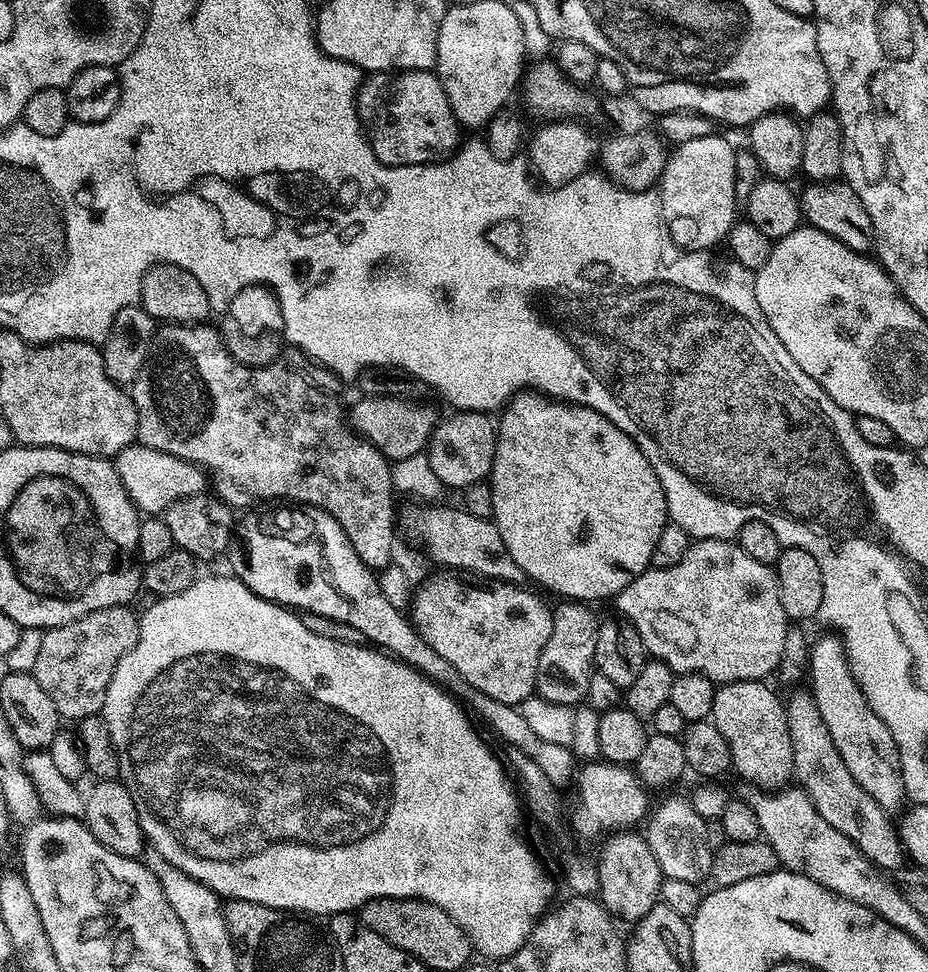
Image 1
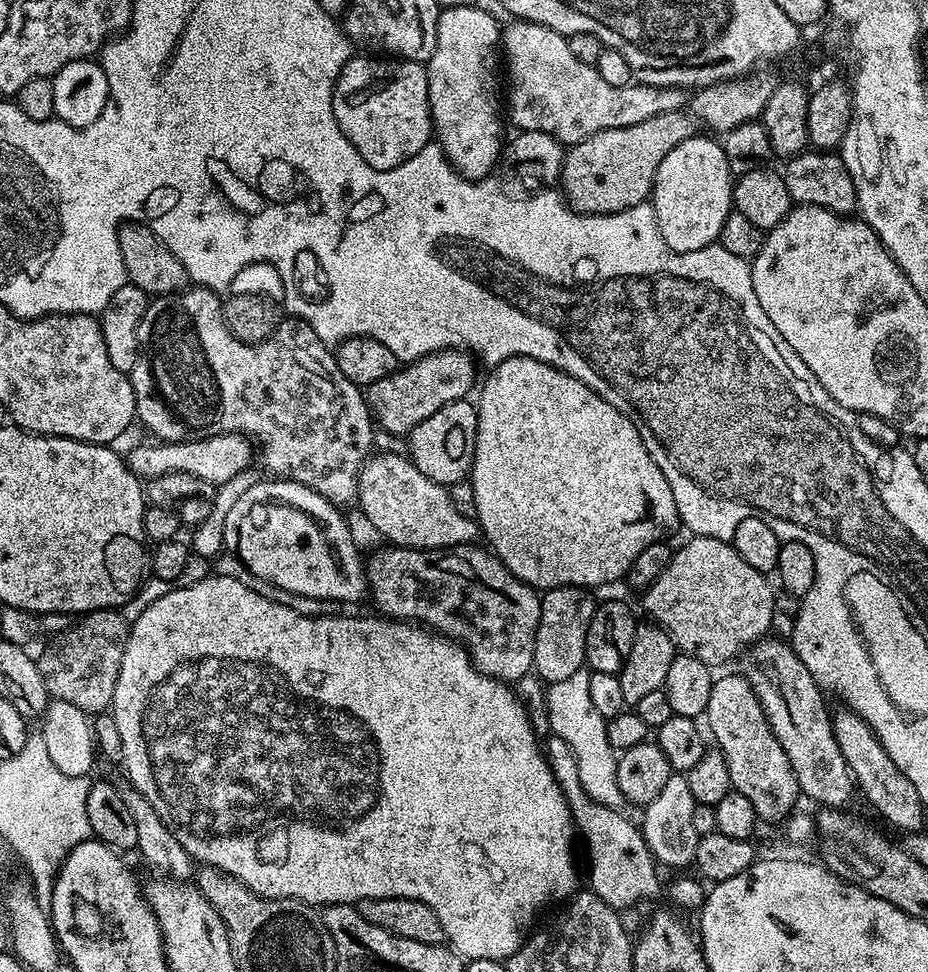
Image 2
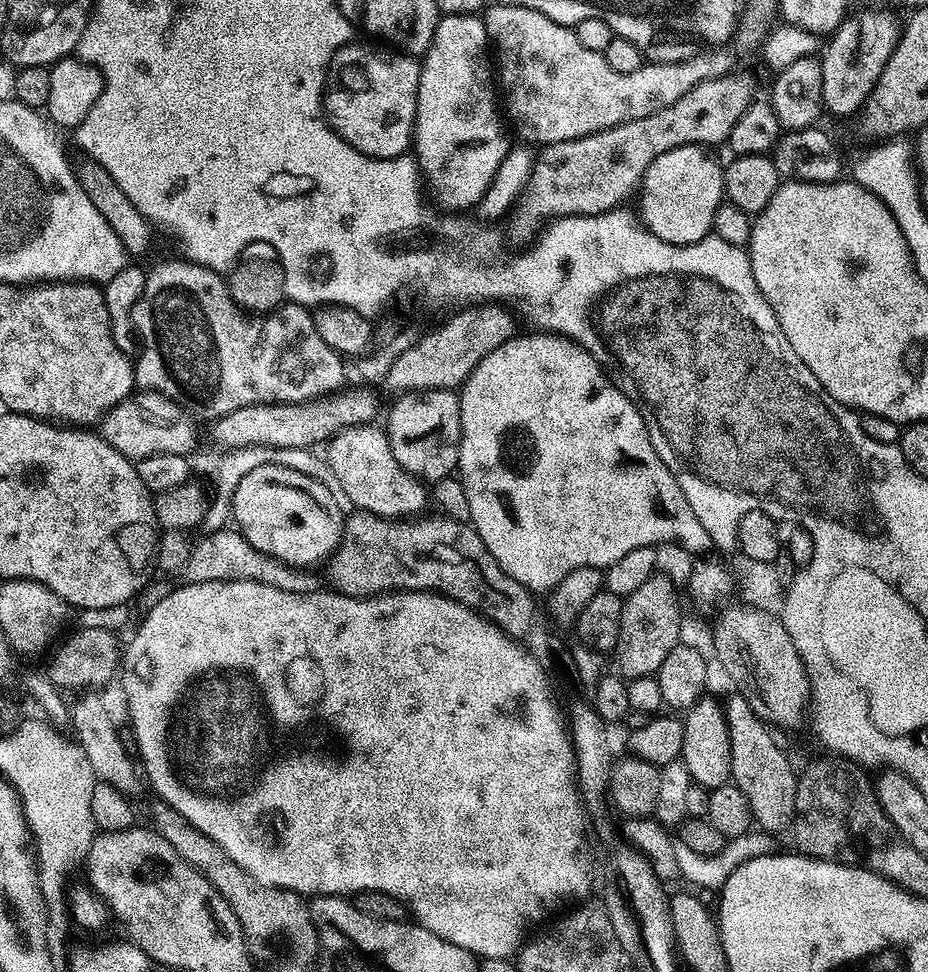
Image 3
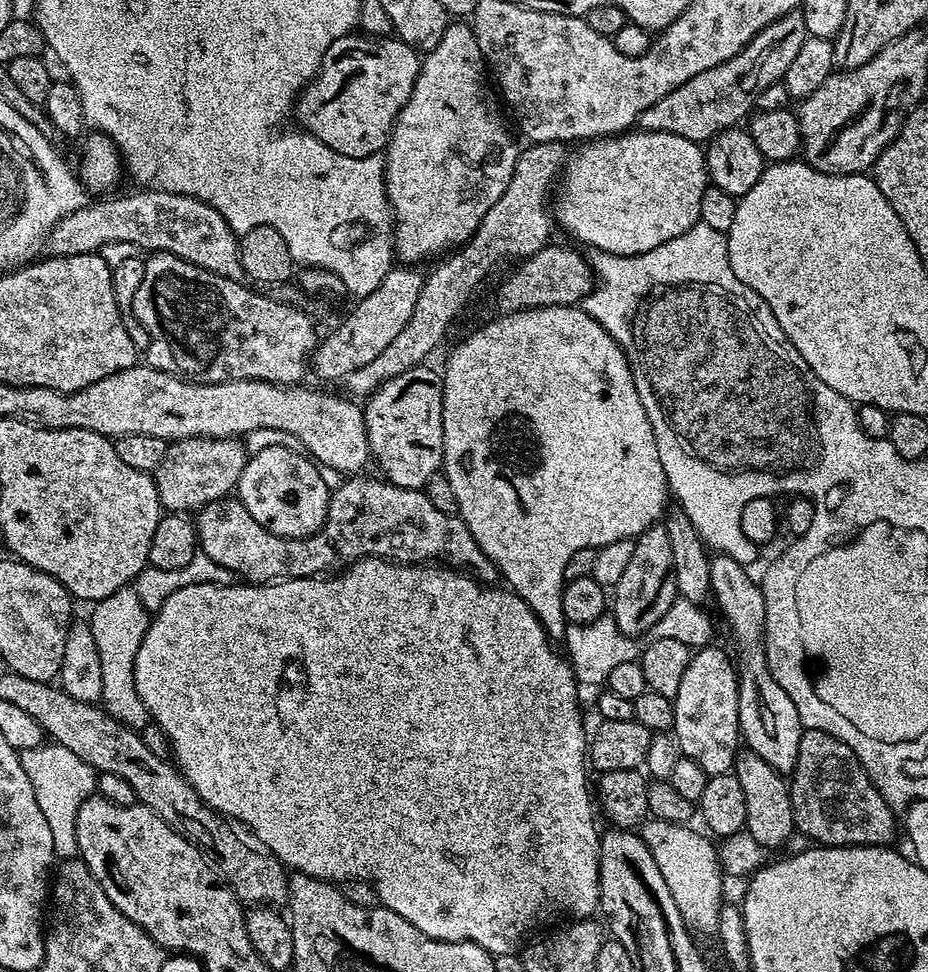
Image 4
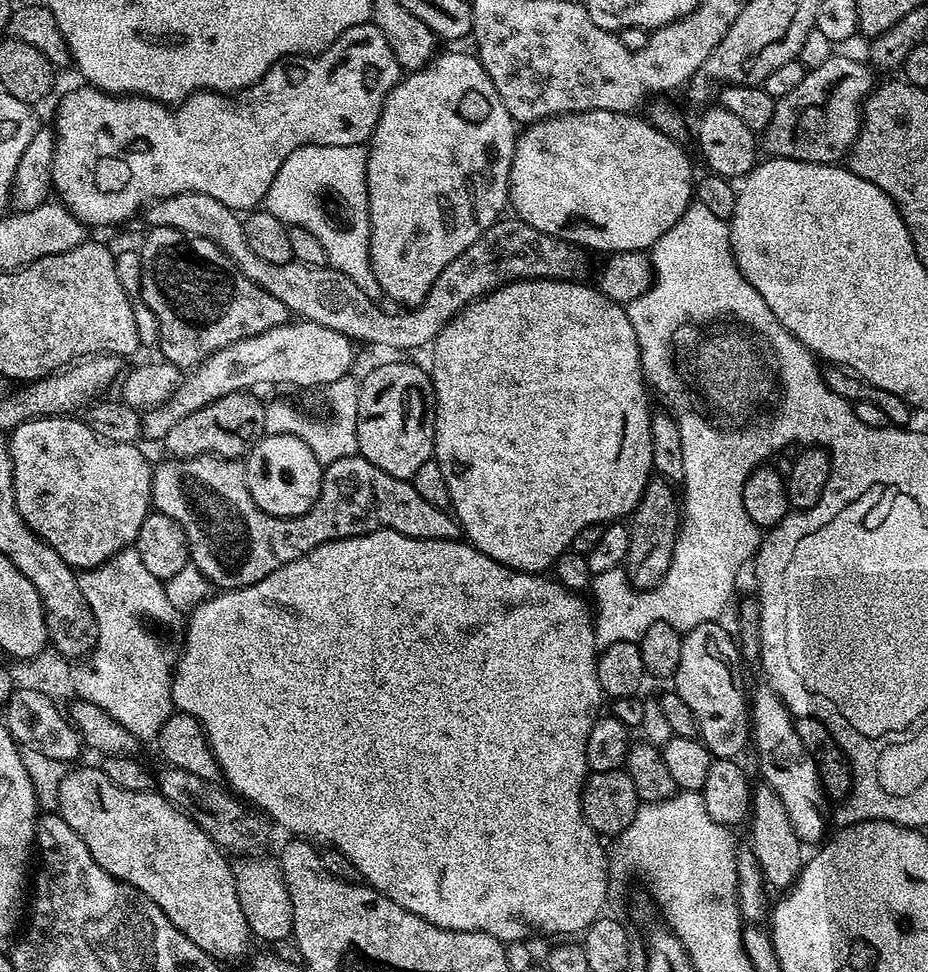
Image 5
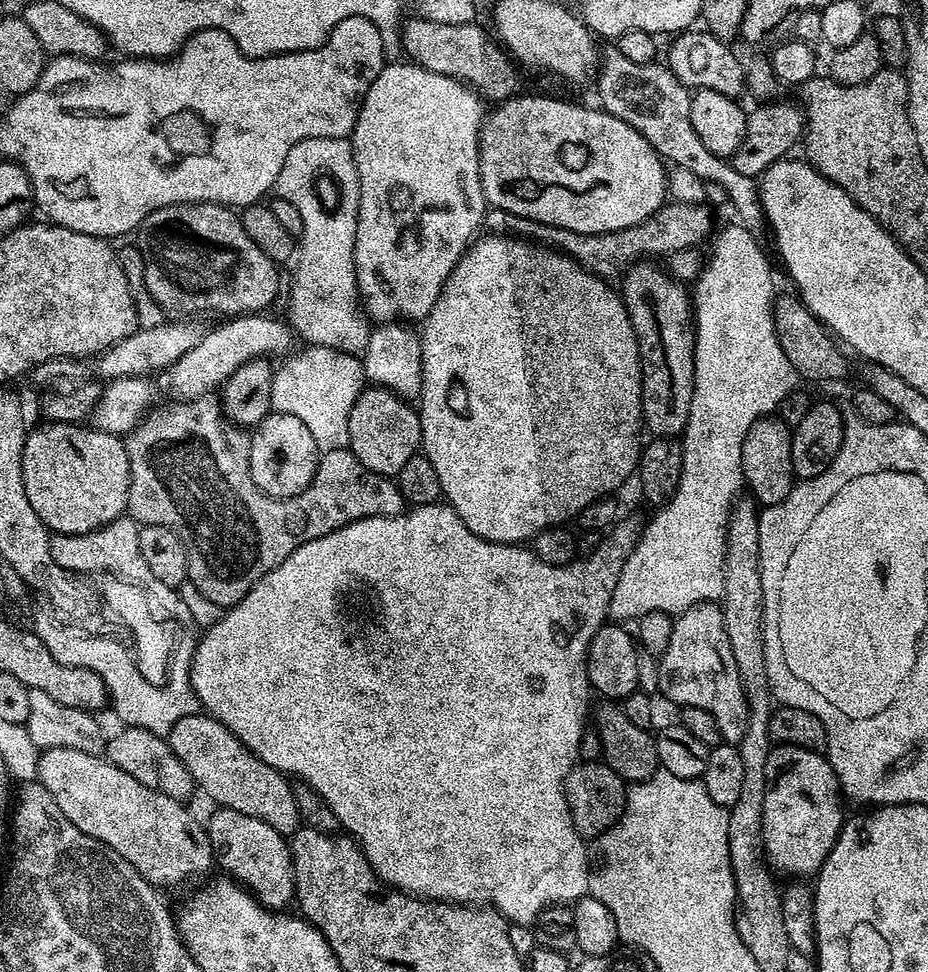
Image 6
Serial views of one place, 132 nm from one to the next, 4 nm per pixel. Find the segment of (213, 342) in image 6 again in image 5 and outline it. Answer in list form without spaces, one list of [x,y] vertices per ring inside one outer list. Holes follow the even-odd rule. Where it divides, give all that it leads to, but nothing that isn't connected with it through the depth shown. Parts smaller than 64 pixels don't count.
[[[302,319],[274,326],[250,338],[242,338],[218,350],[191,369],[181,379],[179,388],[173,392],[167,404],[147,409],[143,413],[143,439],[163,441],[170,426],[182,422],[182,418],[202,410],[210,402],[231,392],[256,390],[259,384],[289,384],[292,388],[327,389],[328,385],[336,382],[338,378],[353,371],[352,348],[353,341],[338,334],[338,330],[326,330],[326,326],[318,326]]]

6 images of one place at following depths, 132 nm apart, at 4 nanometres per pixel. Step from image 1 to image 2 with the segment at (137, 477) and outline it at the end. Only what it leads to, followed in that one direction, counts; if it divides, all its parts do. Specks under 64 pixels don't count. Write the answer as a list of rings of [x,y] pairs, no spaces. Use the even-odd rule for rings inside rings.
[[[223,432],[210,438],[201,440],[187,440],[186,442],[151,442],[152,444],[140,444],[126,452],[128,469],[134,475],[145,481],[158,478],[162,474],[194,474],[202,478],[207,484],[219,486],[234,478],[234,474],[242,474],[249,471],[254,464],[254,444],[249,437],[240,432]]]

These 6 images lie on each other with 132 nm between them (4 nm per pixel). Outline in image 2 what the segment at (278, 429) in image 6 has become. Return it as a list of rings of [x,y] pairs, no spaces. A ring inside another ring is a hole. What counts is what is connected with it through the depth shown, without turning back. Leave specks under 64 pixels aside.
[[[260,478],[244,491],[242,498],[230,506],[230,514],[226,514],[224,546],[225,549],[234,550],[236,559],[244,564],[250,574],[291,594],[336,600],[349,606],[365,599],[368,591],[366,564],[351,541],[345,513],[322,498],[322,494],[310,490],[310,486],[302,486],[290,478]]]

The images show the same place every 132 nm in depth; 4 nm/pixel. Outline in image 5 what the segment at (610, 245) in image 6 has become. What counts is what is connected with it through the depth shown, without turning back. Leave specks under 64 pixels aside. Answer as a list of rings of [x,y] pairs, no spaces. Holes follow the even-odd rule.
[[[187,192],[186,194],[174,194],[165,200],[154,200],[148,205],[146,215],[149,220],[147,223],[151,227],[182,230],[191,236],[206,238],[210,242],[214,242],[240,268],[240,272],[246,274],[258,286],[262,286],[262,290],[266,290],[266,294],[278,298],[278,302],[282,302],[282,306],[286,306],[293,317],[309,320],[318,326],[326,326],[326,330],[338,330],[338,334],[347,336],[353,342],[365,340],[368,344],[381,344],[384,348],[427,349],[432,341],[438,338],[441,330],[464,307],[473,304],[481,296],[488,295],[504,284],[513,284],[516,280],[574,280],[580,282],[587,277],[584,275],[588,272],[589,253],[580,245],[569,244],[567,240],[560,240],[557,236],[534,230],[534,226],[530,226],[525,220],[501,218],[495,224],[491,224],[474,243],[466,246],[466,250],[462,250],[462,254],[458,254],[458,258],[454,258],[454,262],[450,262],[450,266],[446,266],[446,270],[442,270],[442,274],[438,274],[438,278],[434,278],[423,302],[416,305],[411,311],[400,310],[397,311],[400,312],[397,316],[387,316],[379,308],[381,305],[377,301],[371,300],[359,286],[354,286],[354,282],[350,282],[346,278],[346,274],[342,274],[337,268],[306,265],[295,259],[292,259],[289,264],[262,262],[262,258],[258,258],[258,254],[254,254],[254,250],[250,250],[250,246],[246,242],[243,219],[231,208],[222,206],[222,202],[210,198],[210,194]]]

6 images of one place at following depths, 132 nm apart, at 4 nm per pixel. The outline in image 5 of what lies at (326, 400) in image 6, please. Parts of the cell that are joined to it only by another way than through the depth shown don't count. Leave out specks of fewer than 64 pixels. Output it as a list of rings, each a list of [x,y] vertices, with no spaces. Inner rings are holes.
[[[349,374],[338,378],[336,382],[328,385],[326,395],[328,395],[328,408],[332,411],[329,420],[311,420],[304,412],[299,412],[292,404],[287,404],[284,400],[276,400],[269,403],[264,409],[266,422],[264,423],[264,435],[274,434],[294,434],[314,450],[314,458],[318,458],[321,466],[330,462],[338,462],[338,458],[350,458],[359,453],[358,434],[356,433],[356,423],[358,422],[358,394],[360,385],[357,377]]]

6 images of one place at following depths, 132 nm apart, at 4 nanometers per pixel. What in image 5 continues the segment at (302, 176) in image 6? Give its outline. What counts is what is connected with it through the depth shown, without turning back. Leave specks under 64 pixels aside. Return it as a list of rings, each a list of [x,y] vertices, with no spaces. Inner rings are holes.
[[[302,146],[282,162],[270,190],[264,195],[263,207],[282,223],[305,227],[314,234],[322,242],[328,264],[346,274],[371,300],[379,301],[382,293],[370,262],[367,161],[368,149],[364,146]]]

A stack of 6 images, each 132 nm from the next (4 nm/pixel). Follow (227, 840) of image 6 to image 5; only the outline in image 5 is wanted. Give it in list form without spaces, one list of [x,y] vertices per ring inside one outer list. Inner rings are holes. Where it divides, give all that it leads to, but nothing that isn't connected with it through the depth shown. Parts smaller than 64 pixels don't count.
[[[244,854],[240,861],[232,864],[232,873],[236,883],[238,902],[242,906],[242,914],[248,923],[248,931],[253,937],[265,940],[268,944],[276,944],[279,940],[288,940],[294,926],[294,910],[290,906],[290,894],[286,890],[286,882],[282,878],[282,870],[275,859],[261,854]]]

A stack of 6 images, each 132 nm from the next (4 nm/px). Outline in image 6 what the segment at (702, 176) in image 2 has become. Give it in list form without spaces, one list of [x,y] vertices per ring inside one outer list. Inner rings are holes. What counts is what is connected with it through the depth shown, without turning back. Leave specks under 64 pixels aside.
[[[519,96],[497,103],[480,128],[480,181],[491,207],[578,234],[633,228],[664,207],[664,195],[670,192],[665,161],[634,126],[596,106],[583,108],[552,96]]]

